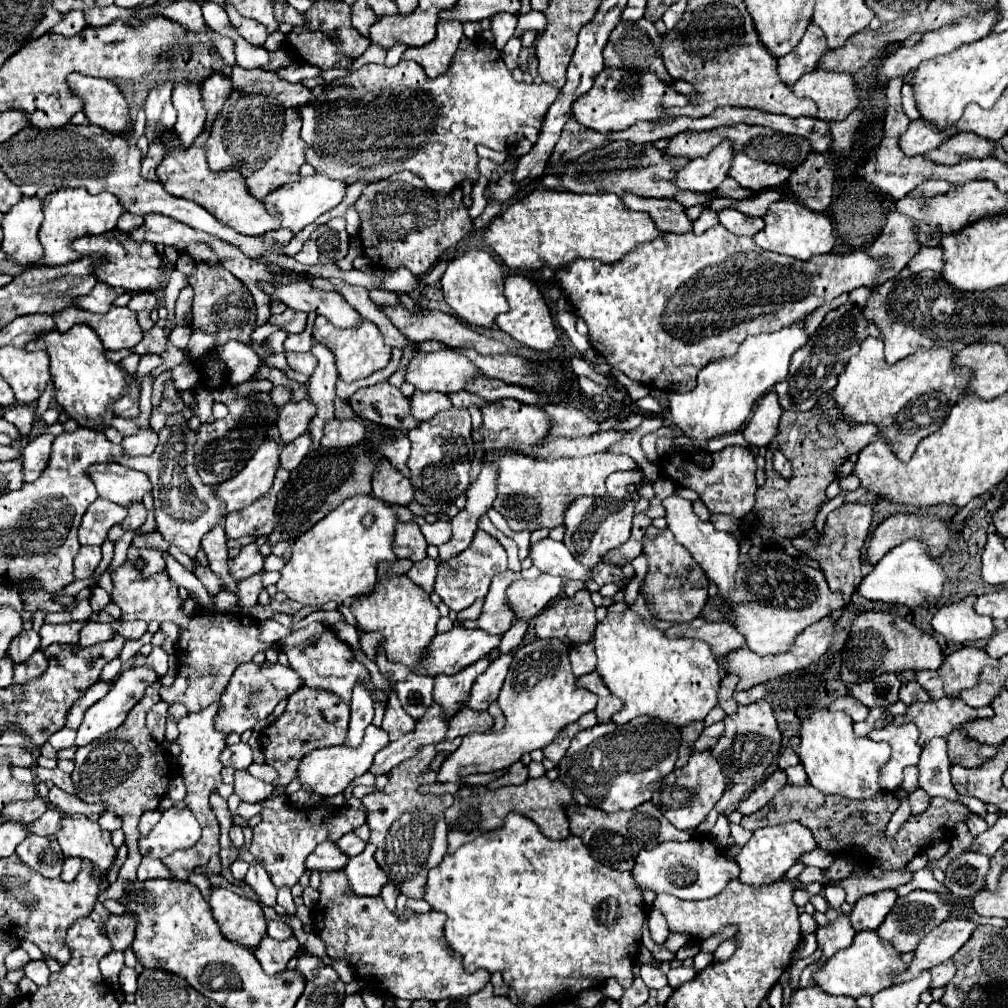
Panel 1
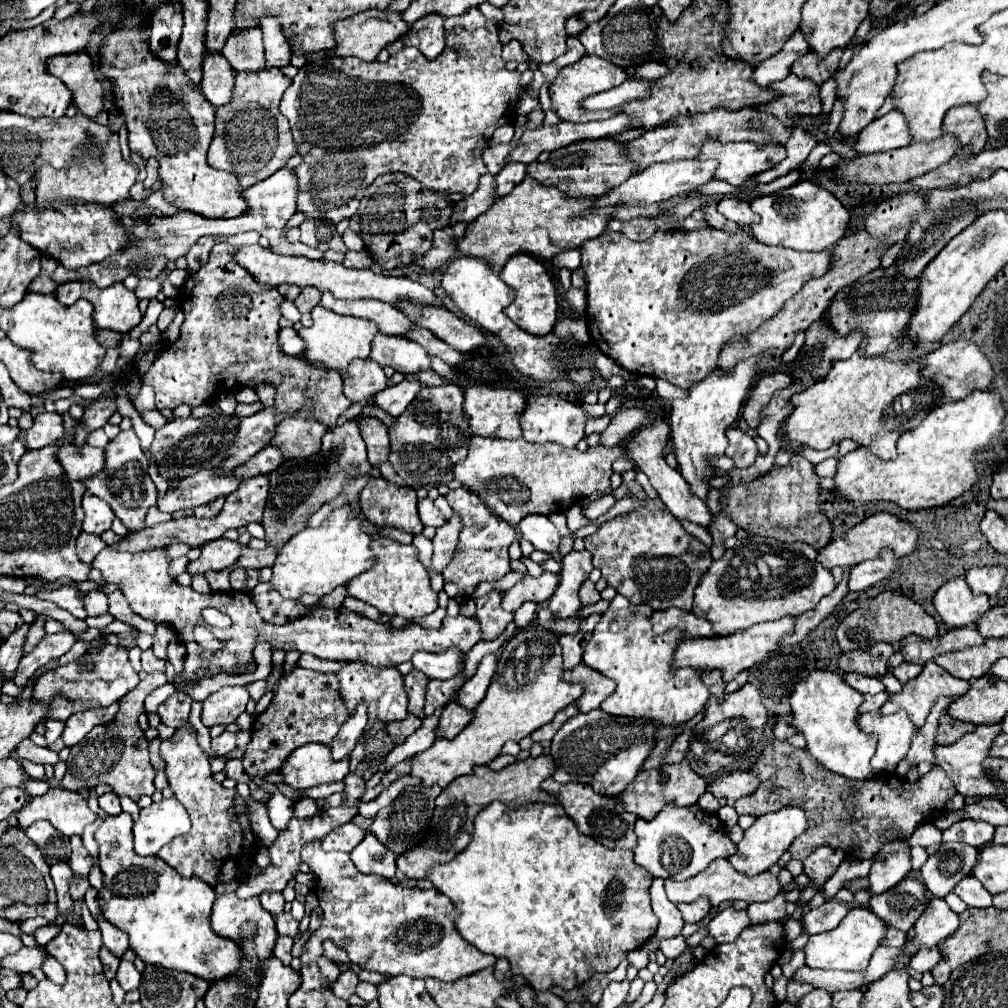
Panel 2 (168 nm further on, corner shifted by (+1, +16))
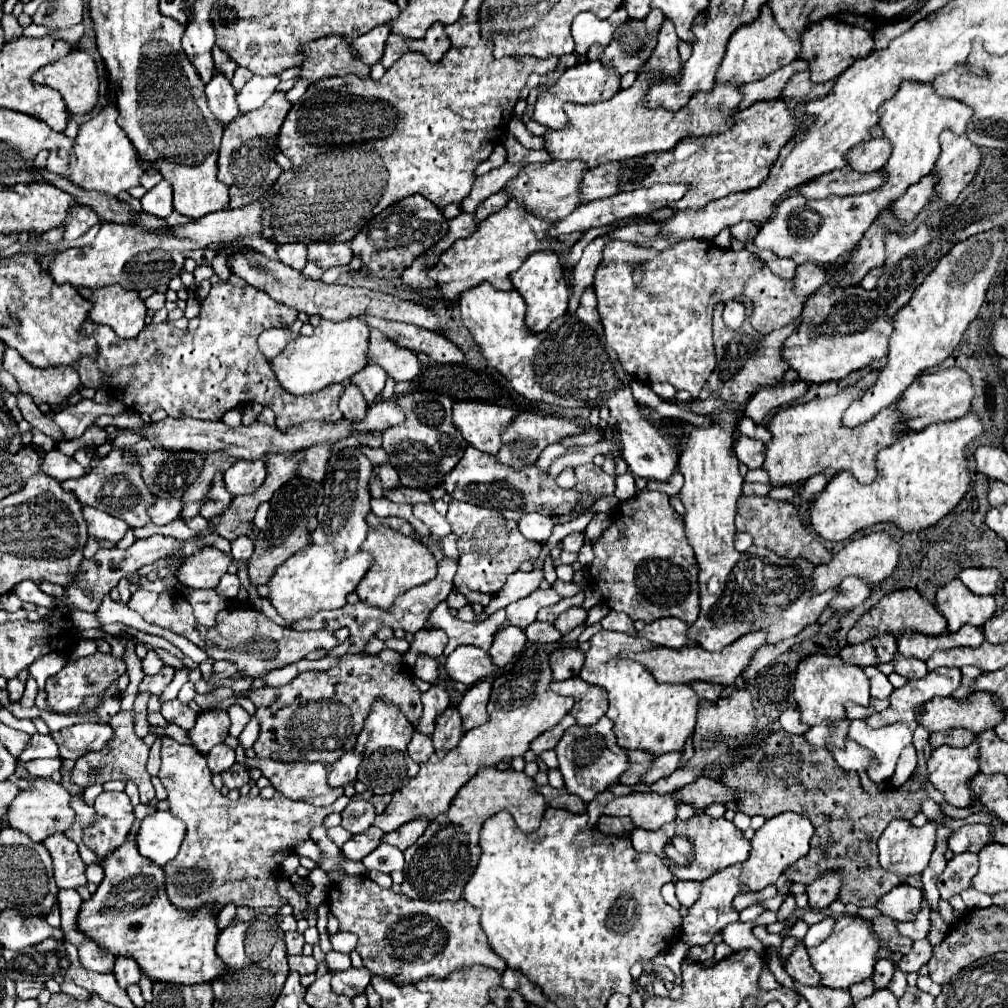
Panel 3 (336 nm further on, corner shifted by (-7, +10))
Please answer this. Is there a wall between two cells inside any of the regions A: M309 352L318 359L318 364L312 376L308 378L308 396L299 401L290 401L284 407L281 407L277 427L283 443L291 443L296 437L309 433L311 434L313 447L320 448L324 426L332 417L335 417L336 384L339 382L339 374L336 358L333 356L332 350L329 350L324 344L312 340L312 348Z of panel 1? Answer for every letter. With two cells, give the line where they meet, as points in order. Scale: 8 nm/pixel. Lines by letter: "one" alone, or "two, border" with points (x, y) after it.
A: two, border (308, 396), (316, 410), (307, 428), (308, 432)

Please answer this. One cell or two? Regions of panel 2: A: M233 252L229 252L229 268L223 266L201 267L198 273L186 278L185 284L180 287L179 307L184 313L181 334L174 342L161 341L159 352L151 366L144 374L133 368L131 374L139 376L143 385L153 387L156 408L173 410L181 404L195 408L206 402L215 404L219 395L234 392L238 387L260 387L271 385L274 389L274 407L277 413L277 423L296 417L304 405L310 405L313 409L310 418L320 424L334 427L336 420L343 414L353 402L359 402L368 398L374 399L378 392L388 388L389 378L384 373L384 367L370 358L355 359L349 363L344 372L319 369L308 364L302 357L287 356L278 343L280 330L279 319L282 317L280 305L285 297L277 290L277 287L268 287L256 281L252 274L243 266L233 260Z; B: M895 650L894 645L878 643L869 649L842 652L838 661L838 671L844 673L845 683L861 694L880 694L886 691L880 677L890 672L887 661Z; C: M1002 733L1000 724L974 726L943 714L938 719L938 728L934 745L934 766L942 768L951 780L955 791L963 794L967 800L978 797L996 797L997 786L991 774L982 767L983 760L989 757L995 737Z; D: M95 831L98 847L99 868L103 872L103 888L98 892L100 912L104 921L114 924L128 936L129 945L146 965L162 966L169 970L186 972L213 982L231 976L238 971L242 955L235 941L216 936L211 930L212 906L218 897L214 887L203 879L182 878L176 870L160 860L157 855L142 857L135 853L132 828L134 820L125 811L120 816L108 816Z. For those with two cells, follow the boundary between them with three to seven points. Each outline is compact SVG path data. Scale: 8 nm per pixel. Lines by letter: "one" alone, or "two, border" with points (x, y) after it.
A: two, border (340, 373), (343, 394), (351, 403)
B: two, border (844, 673), (846, 671), (858, 671), (861, 674), (879, 677)
C: two, border (976, 727), (973, 731), (969, 731), (952, 743), (935, 744)
D: one

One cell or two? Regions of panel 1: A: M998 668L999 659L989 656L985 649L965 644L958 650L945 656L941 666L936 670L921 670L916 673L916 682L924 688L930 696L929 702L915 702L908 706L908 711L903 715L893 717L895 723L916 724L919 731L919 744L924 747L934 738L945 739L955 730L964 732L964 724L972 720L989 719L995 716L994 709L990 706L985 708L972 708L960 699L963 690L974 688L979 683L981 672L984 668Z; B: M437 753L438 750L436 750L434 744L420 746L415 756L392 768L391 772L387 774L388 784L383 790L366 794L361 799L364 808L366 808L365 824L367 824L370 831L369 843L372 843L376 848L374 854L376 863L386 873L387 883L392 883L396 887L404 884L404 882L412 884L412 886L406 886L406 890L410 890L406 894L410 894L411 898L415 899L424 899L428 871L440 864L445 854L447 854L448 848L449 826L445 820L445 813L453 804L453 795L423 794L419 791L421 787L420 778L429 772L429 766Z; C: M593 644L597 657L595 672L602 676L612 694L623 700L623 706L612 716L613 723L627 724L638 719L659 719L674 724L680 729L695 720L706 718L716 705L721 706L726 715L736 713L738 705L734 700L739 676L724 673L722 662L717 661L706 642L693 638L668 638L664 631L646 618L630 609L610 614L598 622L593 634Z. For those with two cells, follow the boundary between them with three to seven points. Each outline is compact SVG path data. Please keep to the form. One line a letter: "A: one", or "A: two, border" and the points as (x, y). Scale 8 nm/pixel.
A: two, border (930, 699), (939, 699), (943, 696), (959, 699)
B: one
C: two, border (724, 673), (717, 691), (718, 704)

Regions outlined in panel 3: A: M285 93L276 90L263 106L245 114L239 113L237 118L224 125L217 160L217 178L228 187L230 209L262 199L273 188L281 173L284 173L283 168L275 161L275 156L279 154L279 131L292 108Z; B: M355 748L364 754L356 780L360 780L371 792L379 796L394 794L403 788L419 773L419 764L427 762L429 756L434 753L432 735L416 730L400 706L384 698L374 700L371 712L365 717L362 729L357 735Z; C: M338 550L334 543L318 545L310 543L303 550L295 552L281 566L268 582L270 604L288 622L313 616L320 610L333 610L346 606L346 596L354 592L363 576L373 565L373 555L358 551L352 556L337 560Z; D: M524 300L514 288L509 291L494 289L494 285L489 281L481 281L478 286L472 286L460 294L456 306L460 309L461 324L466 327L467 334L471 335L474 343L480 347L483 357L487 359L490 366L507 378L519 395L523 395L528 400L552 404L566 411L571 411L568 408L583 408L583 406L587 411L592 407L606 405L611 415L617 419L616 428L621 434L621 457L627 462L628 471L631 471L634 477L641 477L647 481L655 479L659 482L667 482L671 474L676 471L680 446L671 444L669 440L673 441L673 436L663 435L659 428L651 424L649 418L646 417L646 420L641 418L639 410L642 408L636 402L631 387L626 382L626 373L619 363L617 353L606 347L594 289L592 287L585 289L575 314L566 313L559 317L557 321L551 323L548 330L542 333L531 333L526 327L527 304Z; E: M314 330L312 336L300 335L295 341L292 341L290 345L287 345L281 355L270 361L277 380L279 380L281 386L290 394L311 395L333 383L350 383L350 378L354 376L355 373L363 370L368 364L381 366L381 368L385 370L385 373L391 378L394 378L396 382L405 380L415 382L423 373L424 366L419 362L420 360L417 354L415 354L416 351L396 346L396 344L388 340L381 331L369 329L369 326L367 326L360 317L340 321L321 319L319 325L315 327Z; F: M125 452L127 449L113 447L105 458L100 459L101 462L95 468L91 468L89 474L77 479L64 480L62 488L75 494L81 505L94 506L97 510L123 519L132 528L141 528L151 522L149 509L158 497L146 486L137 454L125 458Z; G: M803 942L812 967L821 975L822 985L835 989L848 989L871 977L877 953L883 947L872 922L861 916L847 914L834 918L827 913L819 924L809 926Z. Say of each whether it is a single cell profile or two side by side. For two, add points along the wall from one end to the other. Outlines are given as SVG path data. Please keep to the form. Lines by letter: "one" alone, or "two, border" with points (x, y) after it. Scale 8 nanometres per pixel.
A: one
B: two, border (415, 728), (407, 742), (406, 752), (418, 764)
C: one
D: one
E: two, border (370, 329), (367, 344), (368, 363)
F: one
G: two, border (835, 918), (834, 928), (825, 939), (807, 949)

